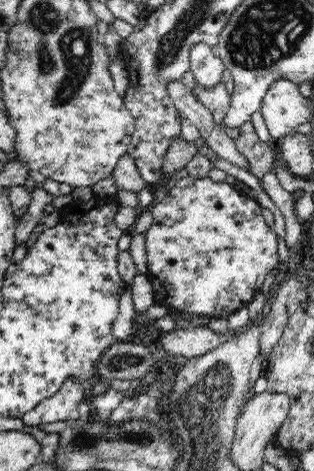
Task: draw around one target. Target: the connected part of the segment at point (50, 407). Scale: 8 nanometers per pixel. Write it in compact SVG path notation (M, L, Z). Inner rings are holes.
M68 378L54 396L42 400L36 408L25 412L21 419L26 426L44 426L74 417L76 406L84 398L85 385L75 378Z

